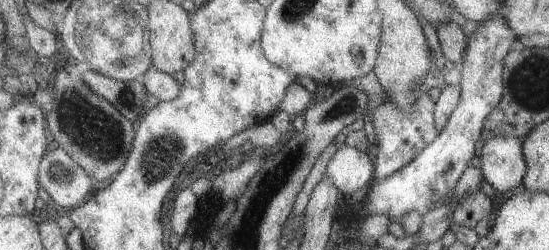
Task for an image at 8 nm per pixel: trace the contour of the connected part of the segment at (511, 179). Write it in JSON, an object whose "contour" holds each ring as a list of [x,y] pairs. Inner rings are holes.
{"contour":[[[496,136],[483,143],[480,167],[485,180],[500,192],[523,184],[527,173],[524,139],[516,136]]]}

